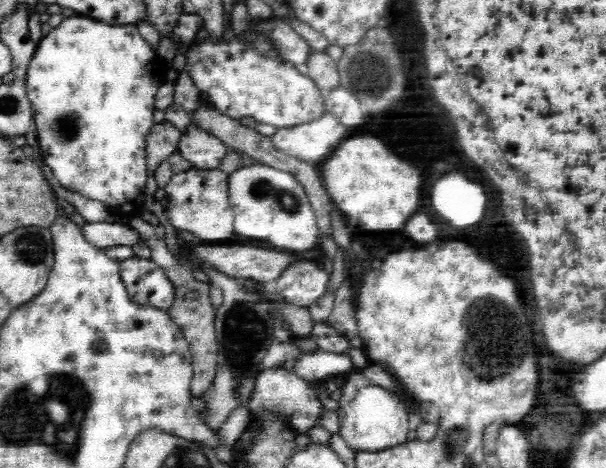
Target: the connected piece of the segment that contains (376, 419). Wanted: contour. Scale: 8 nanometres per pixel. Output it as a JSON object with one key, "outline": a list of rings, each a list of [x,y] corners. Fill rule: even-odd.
{"outline":[[[359,367],[352,369],[344,381],[341,397],[338,400],[339,431],[337,433],[352,451],[379,452],[407,441],[409,413],[406,403],[396,391],[388,391],[387,388],[370,383]]]}

